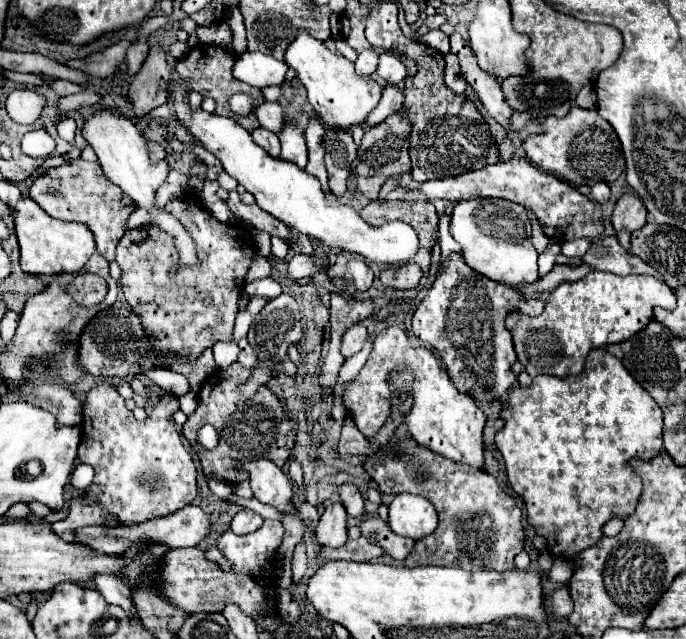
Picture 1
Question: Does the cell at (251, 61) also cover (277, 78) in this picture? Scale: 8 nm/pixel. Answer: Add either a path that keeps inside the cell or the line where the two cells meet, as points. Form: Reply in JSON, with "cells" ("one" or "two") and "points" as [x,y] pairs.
{"cells":"one","points":[[264,71]]}

